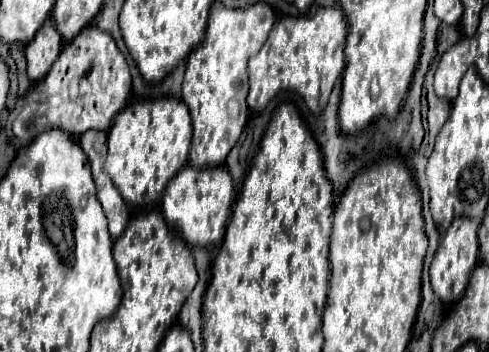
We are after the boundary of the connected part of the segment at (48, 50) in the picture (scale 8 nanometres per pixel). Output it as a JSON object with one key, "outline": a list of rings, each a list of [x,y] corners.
{"outline":[[[47,19],[43,27],[37,31],[37,35],[27,43],[25,57],[27,57],[27,75],[33,83],[45,79],[51,65],[59,57],[63,47],[61,35],[55,29],[53,21]]]}

